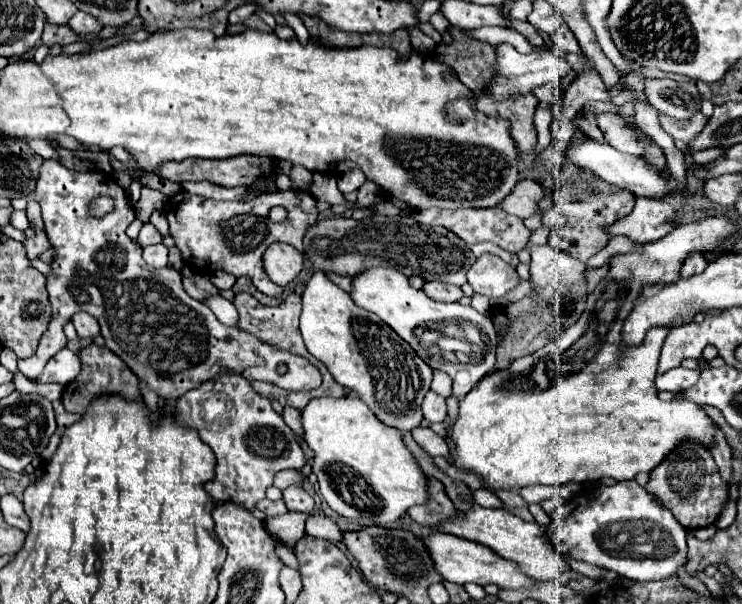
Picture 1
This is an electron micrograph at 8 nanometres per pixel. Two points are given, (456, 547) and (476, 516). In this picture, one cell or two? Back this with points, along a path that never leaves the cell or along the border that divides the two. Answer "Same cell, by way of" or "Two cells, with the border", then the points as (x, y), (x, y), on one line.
Two cells, with the border (437, 531), (454, 534), (454, 536), (459, 536), (472, 542), (479, 542), (481, 545), (487, 546), (493, 553), (499, 554), (505, 561), (512, 562)

